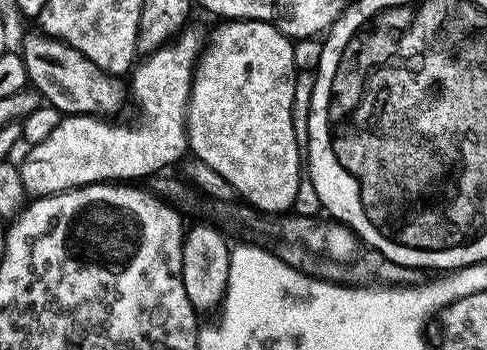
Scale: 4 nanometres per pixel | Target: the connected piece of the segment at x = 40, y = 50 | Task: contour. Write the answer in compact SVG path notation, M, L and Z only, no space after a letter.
M38 34L38 37L27 46L26 52L21 53L23 62L26 64L26 79L38 92L43 101L46 100L55 108L58 114L73 114L75 116L90 116L97 114L99 117L109 117L109 112L114 112L122 104L122 84L109 76L105 67L92 63L84 54L80 54L75 48L70 48L61 40L47 38Z

